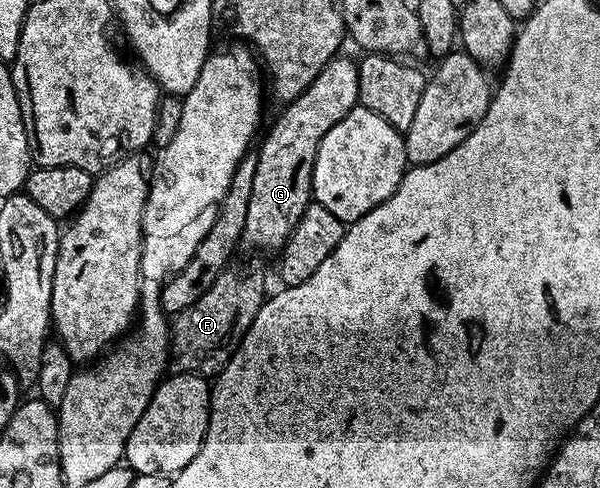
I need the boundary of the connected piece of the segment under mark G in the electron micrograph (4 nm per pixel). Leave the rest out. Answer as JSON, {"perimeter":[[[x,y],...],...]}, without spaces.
{"perimeter":[[[338,55],[277,117],[261,150],[255,154],[255,183],[251,183],[251,203],[247,203],[247,223],[241,240],[244,248],[276,254],[291,239],[291,231],[303,219],[303,211],[313,201],[313,168],[323,135],[358,108],[358,62]]]}

